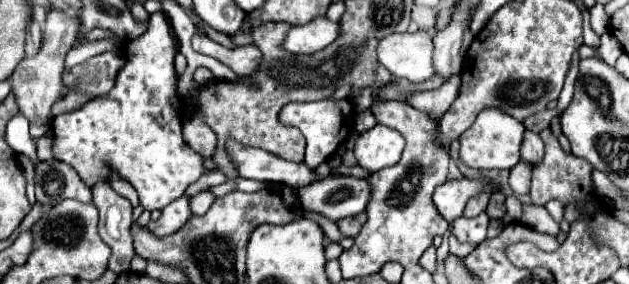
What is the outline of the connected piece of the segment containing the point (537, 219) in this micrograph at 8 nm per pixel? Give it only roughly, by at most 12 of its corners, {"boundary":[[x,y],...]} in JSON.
{"boundary":[[523,205],[523,223],[553,237],[559,225],[545,207]]}

